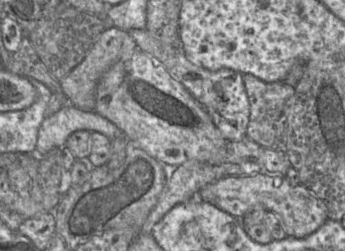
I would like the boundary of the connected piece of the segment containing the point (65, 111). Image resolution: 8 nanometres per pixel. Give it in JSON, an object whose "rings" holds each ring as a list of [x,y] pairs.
{"rings":[[[66,103],[57,112],[47,115],[39,130],[36,149],[33,153],[45,155],[54,147],[65,145],[68,136],[77,130],[98,132],[112,140],[121,131],[108,119],[96,112],[86,112]]]}

